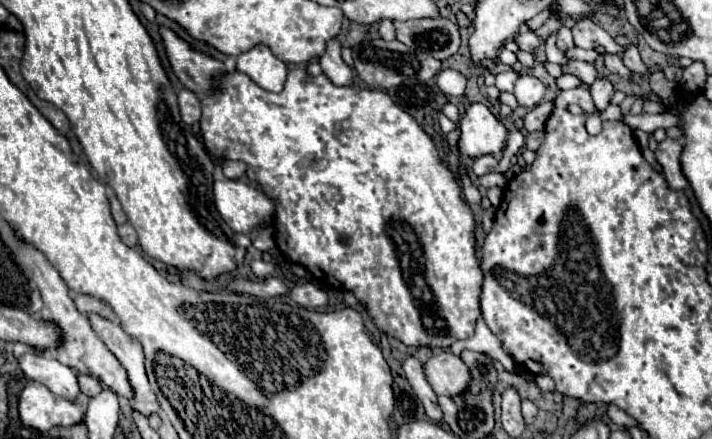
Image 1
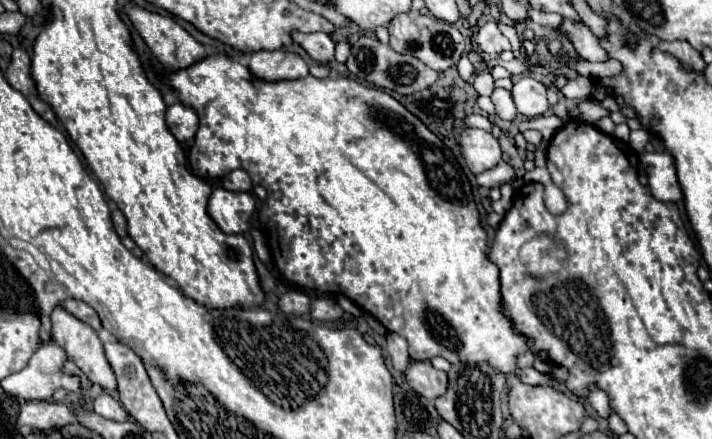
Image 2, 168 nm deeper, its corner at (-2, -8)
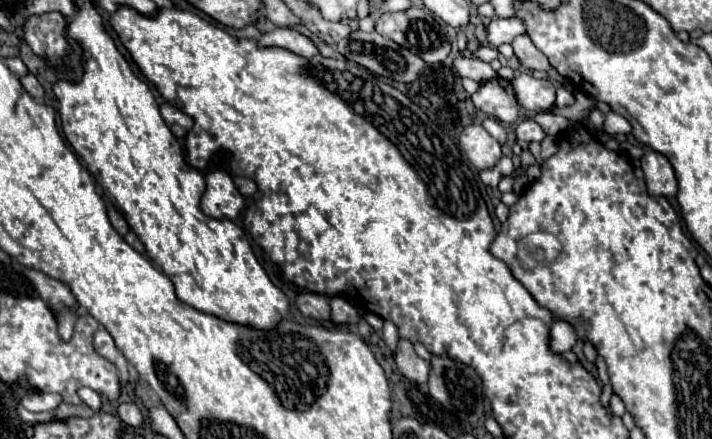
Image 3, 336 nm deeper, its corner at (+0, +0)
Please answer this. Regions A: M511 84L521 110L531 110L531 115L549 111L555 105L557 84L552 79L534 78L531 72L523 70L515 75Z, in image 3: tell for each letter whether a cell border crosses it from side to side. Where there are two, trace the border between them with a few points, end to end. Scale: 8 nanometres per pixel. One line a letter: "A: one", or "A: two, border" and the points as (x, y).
A: one

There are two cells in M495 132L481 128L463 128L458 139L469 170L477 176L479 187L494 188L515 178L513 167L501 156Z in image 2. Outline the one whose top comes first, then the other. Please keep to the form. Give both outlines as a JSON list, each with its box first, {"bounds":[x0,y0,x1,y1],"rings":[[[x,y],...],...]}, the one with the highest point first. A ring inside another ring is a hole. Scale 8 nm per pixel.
[{"bounds":[458,128,504,175],"rings":[[[463,128],[458,139],[460,151],[469,170],[477,175],[504,160],[495,132],[481,128]]]},{"bounds":[476,159,515,189],"rings":[[[507,159],[476,176],[479,187],[487,189],[494,188],[495,186],[500,187],[502,184],[513,181],[515,178],[513,167],[508,163]]]}]

